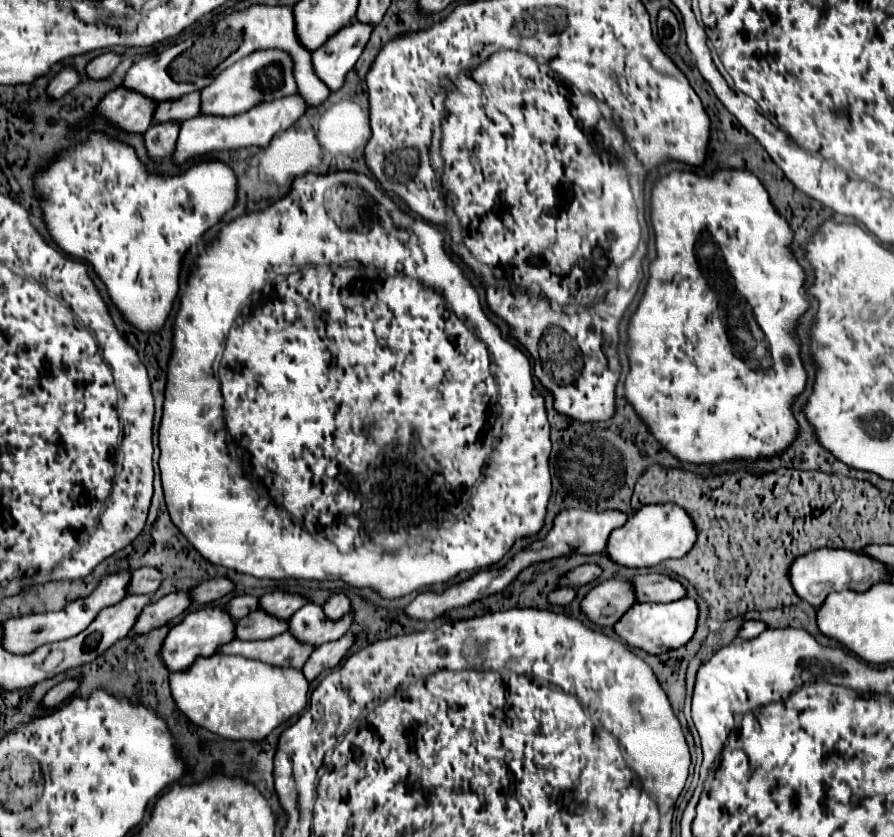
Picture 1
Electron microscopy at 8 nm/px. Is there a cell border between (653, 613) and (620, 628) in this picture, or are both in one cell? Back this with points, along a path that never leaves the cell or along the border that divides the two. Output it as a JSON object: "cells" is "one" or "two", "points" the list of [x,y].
{"cells":"one","points":[[642,626]]}

